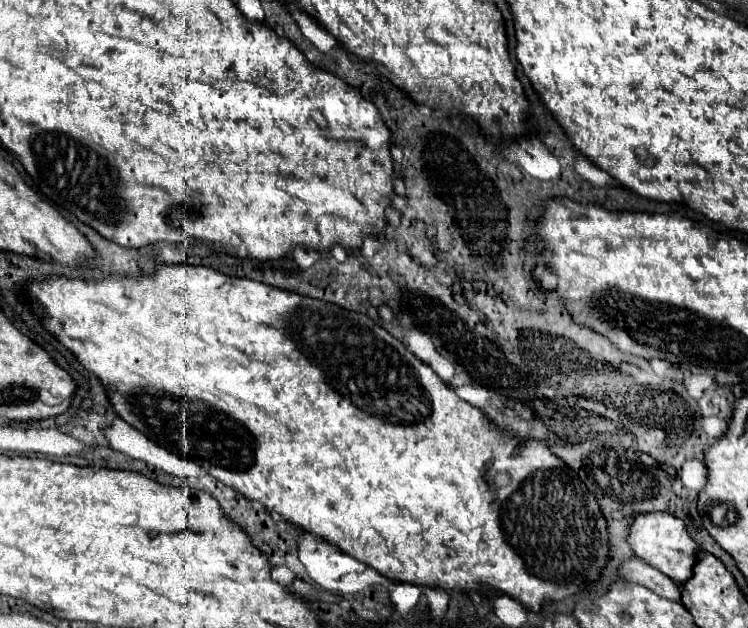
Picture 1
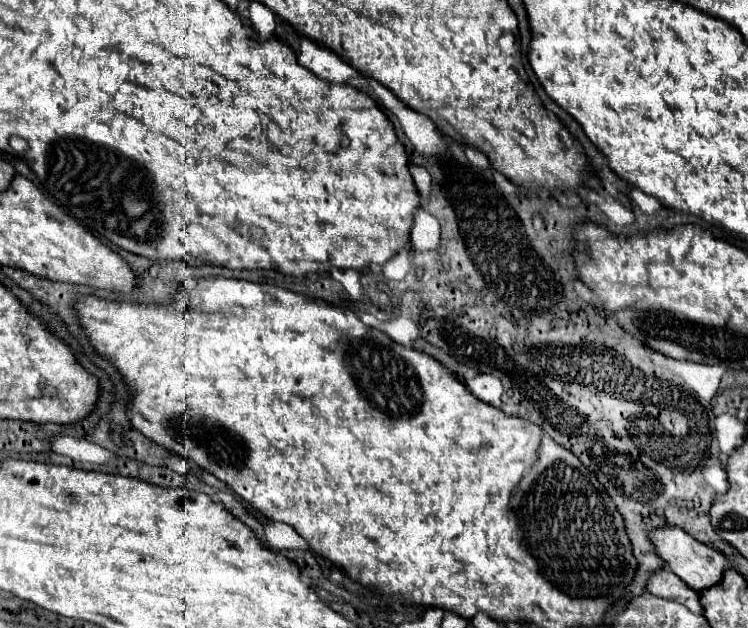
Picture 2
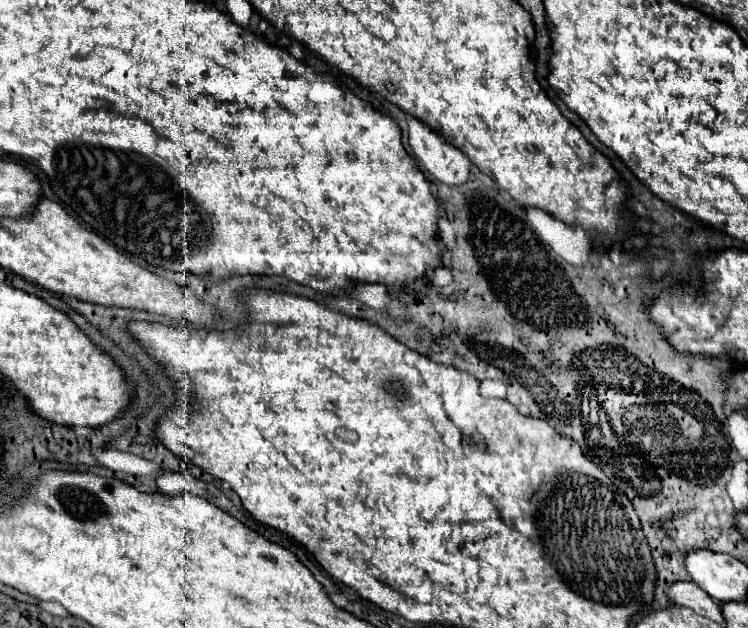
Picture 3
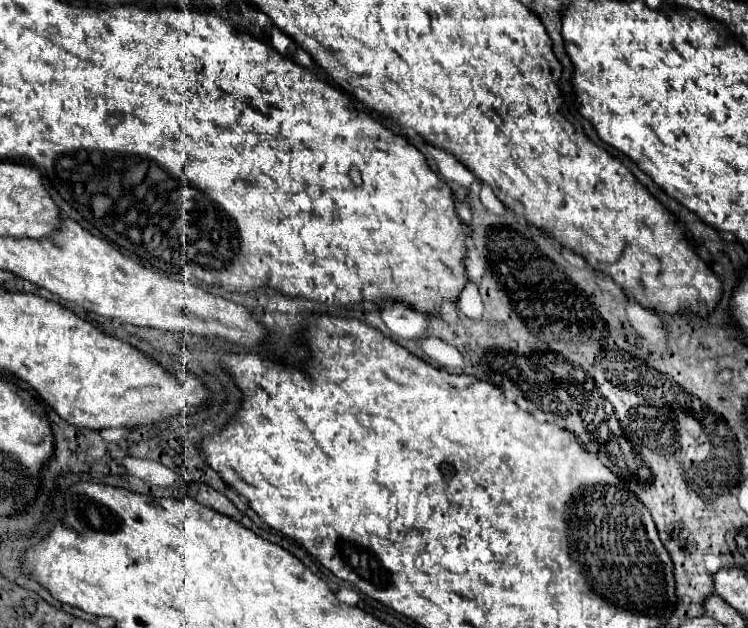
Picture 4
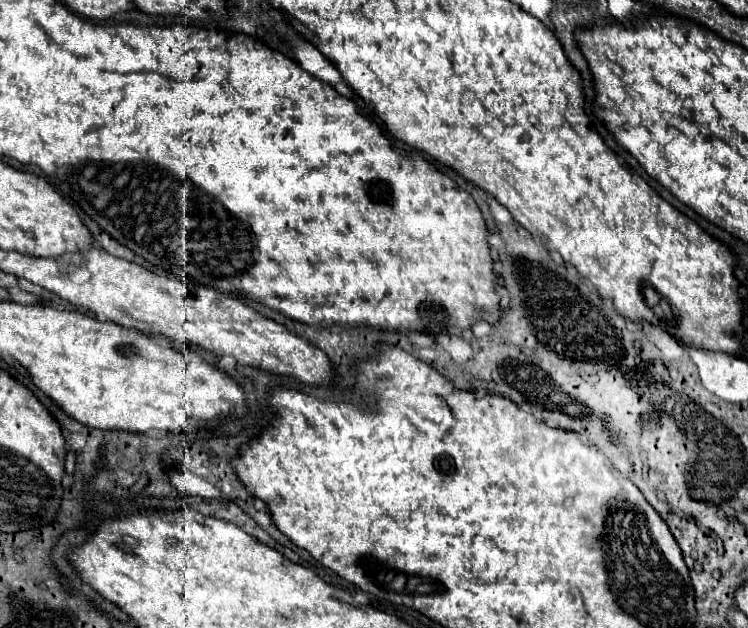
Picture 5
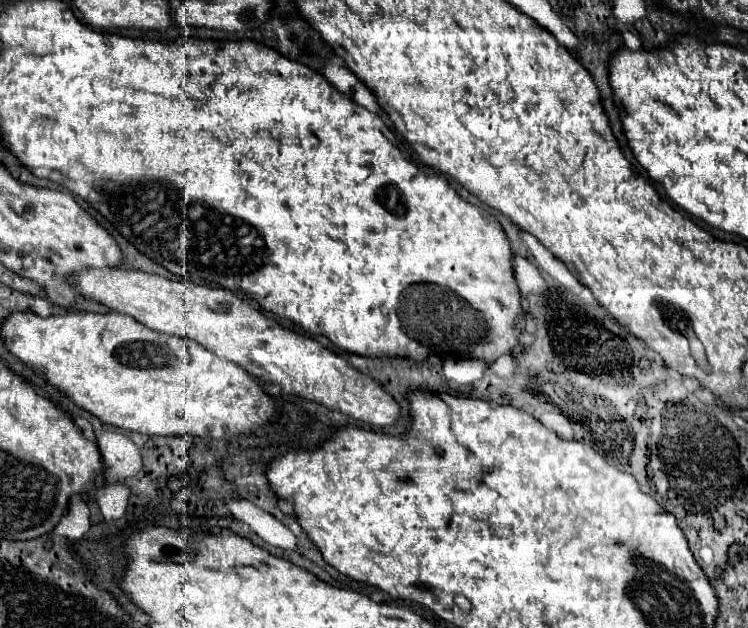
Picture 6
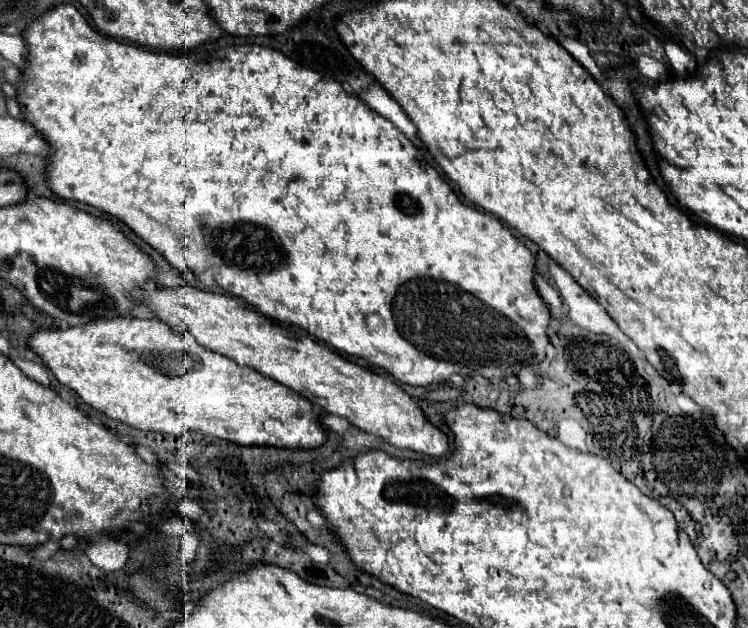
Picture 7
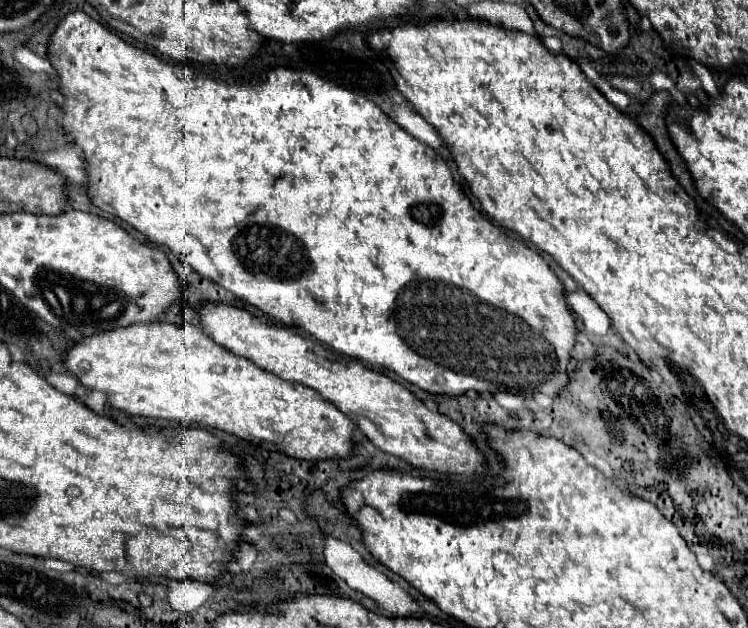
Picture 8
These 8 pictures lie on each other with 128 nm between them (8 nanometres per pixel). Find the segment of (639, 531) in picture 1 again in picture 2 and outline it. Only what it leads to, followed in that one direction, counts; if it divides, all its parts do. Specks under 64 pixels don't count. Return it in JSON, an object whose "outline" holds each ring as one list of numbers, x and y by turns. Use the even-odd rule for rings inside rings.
{"outline":[[664,526,658,528,654,532,650,532,650,540,656,546,656,552,660,558,666,560,666,564,670,566,670,570,680,576,692,590,696,592,704,592,716,584,720,584,720,580,724,578,724,572,732,568,732,562,718,550,694,540,692,536,688,536,684,530,674,528,674,526]]}

